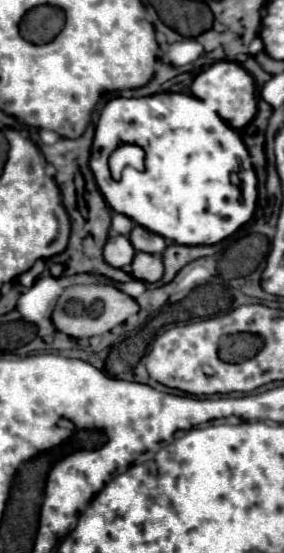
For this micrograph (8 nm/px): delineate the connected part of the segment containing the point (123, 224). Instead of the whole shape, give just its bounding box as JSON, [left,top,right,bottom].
[111,212,135,236]

